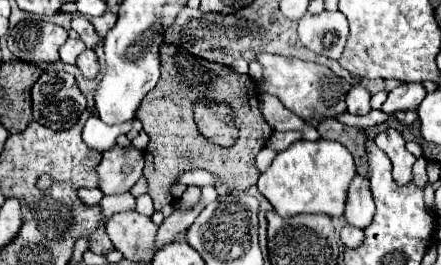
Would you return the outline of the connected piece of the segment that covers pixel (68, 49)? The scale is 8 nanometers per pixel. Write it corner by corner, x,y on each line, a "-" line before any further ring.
69,37
69,39
63,43
63,47
59,49
59,57
61,57
63,63
75,65
75,59
77,59
77,55
79,55
83,49
85,49
85,45
83,45
81,39

